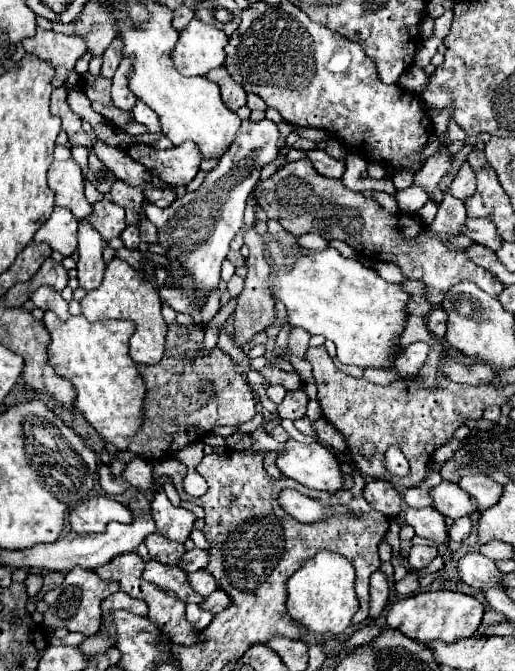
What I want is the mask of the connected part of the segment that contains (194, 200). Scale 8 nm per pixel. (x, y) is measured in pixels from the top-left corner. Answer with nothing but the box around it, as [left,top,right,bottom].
[144,120,280,290]

